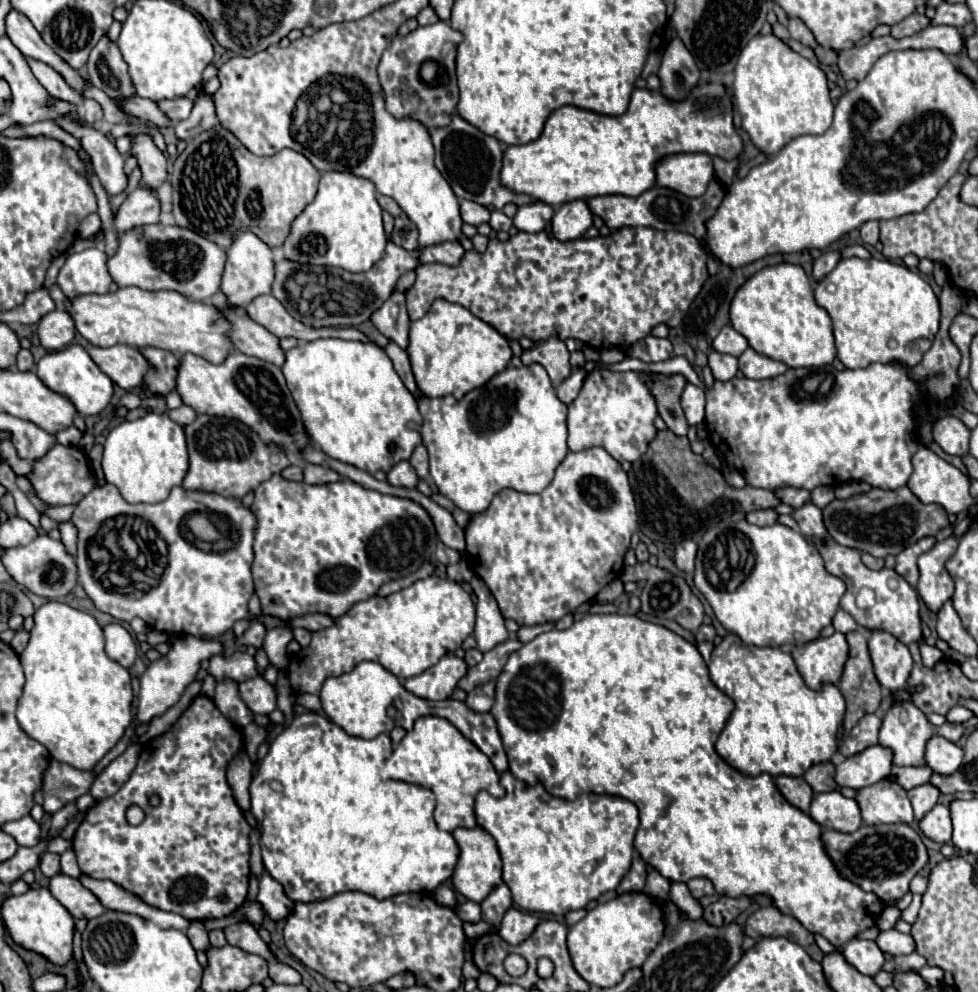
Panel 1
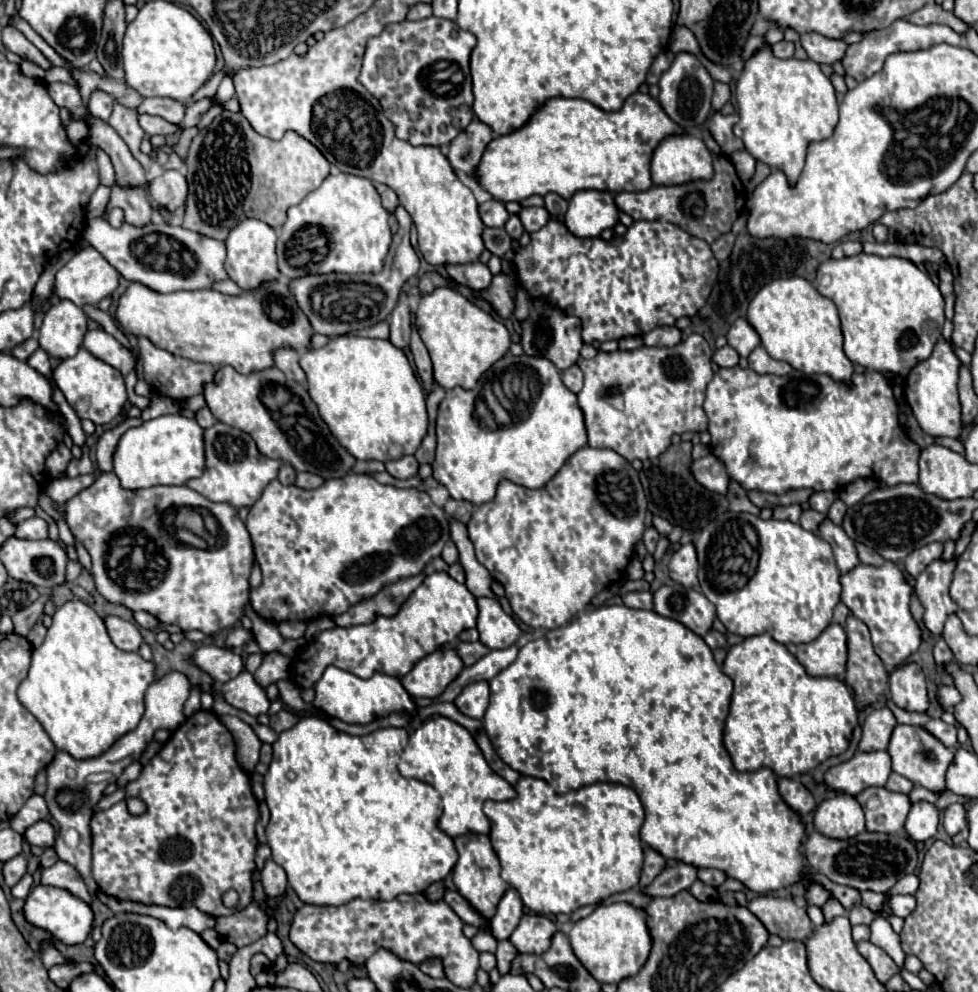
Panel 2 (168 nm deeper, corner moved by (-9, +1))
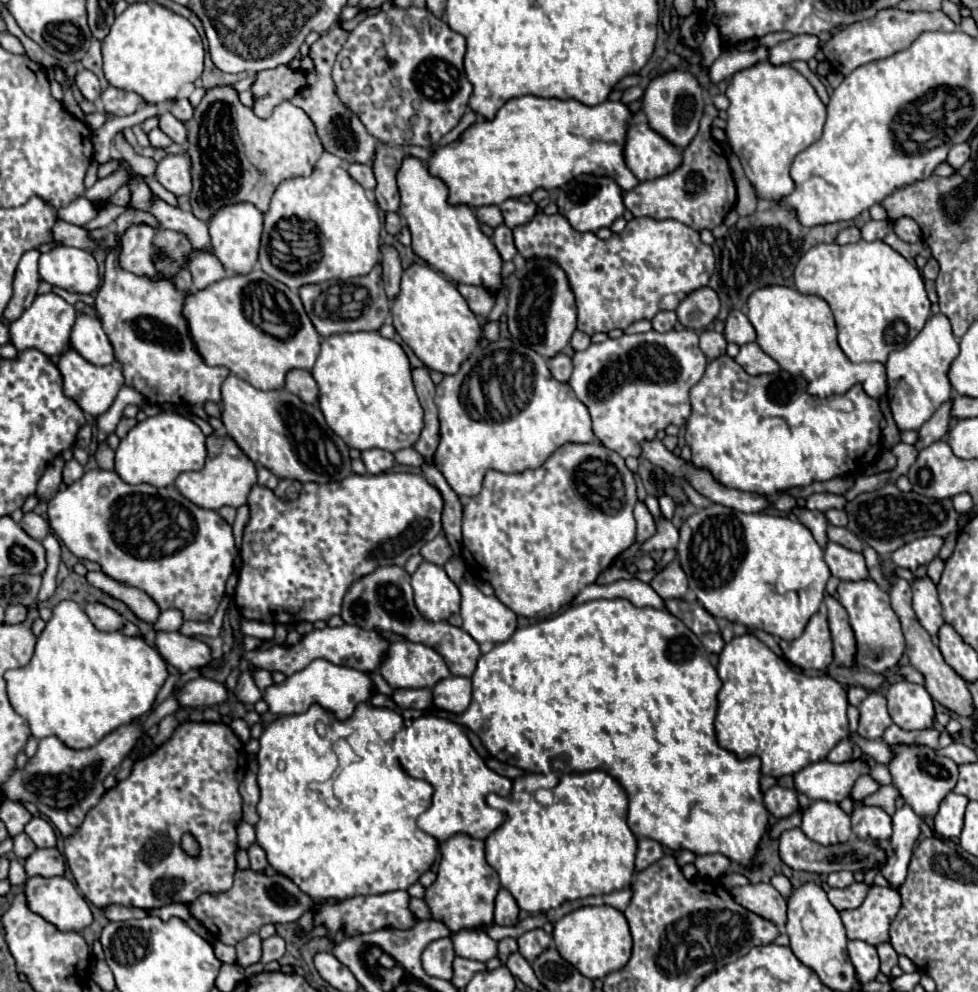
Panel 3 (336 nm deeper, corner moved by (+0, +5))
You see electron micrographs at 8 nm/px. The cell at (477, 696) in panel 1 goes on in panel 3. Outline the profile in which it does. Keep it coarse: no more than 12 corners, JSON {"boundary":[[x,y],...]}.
{"boundary":[[448,676],[432,686],[436,708],[462,714],[470,678]]}

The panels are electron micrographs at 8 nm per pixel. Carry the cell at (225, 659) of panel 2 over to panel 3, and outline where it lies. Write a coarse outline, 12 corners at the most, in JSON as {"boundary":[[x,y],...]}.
{"boundary":[[158,630],[154,646],[180,672],[212,660],[204,642]]}

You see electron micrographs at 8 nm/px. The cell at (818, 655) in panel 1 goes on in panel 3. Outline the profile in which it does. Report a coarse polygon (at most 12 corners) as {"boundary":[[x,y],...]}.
{"boundary":[[824,606],[798,640],[780,640],[802,670],[828,668],[832,638]]}

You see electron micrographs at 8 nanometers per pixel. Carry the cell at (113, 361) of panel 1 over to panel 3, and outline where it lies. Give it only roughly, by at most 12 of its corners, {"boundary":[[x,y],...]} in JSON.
{"boundary":[[78,314],[70,346],[96,366],[114,364],[100,320]]}

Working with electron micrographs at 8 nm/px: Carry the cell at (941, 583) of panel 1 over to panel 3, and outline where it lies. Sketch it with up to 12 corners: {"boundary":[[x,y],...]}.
{"boundary":[[912,582],[914,612],[930,636],[944,624],[936,586]]}

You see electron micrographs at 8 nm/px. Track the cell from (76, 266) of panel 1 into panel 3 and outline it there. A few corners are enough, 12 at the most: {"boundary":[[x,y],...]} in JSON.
{"boundary":[[56,246],[40,256],[52,286],[92,294],[100,286],[94,256]]}

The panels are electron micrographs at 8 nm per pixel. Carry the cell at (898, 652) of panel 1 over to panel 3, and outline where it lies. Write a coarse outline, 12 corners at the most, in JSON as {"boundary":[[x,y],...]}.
{"boundary":[[906,680],[886,690],[888,712],[902,730],[934,726],[934,700]]}

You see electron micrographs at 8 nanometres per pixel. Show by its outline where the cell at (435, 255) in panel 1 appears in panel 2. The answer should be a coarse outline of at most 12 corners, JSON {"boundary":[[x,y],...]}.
{"boundary":[[481,262],[447,264],[447,274],[471,290],[483,290],[491,272]]}

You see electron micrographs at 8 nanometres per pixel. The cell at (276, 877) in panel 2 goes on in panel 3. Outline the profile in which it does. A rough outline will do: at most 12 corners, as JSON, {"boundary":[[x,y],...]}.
{"boundary":[[258,844],[248,848],[250,868],[264,872],[266,854]]}

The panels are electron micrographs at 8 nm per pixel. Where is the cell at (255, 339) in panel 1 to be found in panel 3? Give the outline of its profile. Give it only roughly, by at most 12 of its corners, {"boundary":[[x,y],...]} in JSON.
{"boundary":[[292,370],[286,388],[302,402],[318,404],[318,384],[310,372]]}

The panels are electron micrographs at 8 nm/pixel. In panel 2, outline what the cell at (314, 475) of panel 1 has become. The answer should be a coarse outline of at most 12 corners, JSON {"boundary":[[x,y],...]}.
{"boundary":[[299,472],[295,486],[319,488],[325,480],[311,472]]}

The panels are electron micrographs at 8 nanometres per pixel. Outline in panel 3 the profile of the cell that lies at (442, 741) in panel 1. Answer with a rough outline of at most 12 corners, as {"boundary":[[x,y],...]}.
{"boundary":[[420,716],[392,748],[434,788],[418,826],[486,840],[506,820],[486,796],[512,780],[460,724]]}

